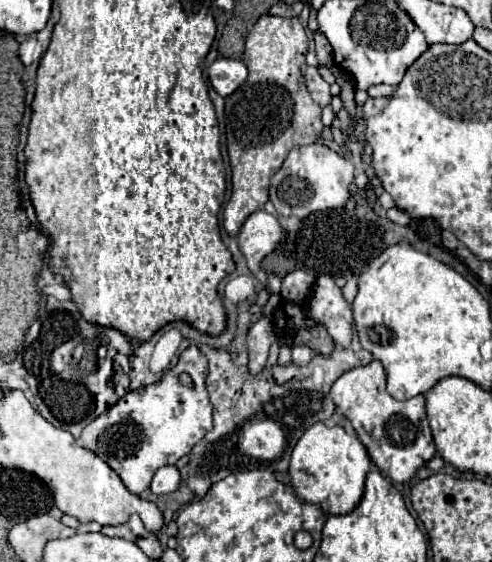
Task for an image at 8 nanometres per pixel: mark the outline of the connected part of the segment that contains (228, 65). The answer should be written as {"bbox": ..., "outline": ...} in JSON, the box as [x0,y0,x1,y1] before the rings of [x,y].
{"bbox":[207,57,247,97],"outline":[[[219,57],[207,69],[207,75],[209,75],[209,81],[211,81],[213,89],[221,97],[227,97],[247,79],[247,67],[241,61],[237,61],[237,59]]]}

